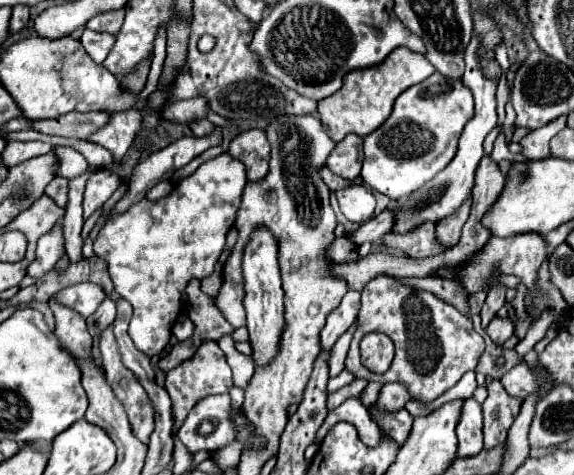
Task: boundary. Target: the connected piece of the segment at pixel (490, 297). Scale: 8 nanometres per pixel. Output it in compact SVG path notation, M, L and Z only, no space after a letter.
M497 283L495 287L489 289L485 305L481 309L481 323L483 323L483 327L487 327L487 323L495 317L495 313L505 305L505 291L507 291L507 287L503 283Z

